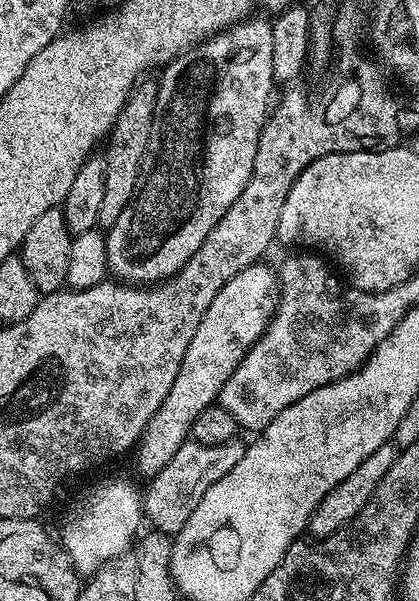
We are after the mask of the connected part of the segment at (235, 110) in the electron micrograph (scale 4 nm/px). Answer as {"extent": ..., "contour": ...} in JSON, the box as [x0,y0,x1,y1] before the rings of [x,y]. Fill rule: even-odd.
{"extent":[105,17,276,285],"contour":[[[247,17],[240,23],[233,23],[230,27],[226,27],[222,31],[211,35],[210,38],[202,40],[201,43],[196,43],[193,47],[189,47],[187,51],[183,51],[172,62],[165,64],[161,68],[162,79],[159,78],[157,80],[158,100],[154,110],[152,137],[148,141],[144,174],[140,179],[138,194],[126,206],[124,213],[120,213],[120,217],[116,217],[114,224],[105,232],[108,265],[110,266],[109,274],[115,280],[125,281],[131,285],[153,285],[177,275],[178,270],[196,253],[196,249],[200,249],[200,245],[204,245],[208,233],[212,233],[212,229],[218,224],[220,217],[224,217],[224,213],[228,213],[232,201],[236,201],[236,197],[240,197],[240,193],[244,193],[244,185],[248,185],[248,181],[252,177],[254,162],[256,161],[258,135],[262,132],[262,127],[266,123],[266,116],[272,107],[270,94],[276,90],[274,74],[272,73],[271,20],[269,18],[258,18]]]}

